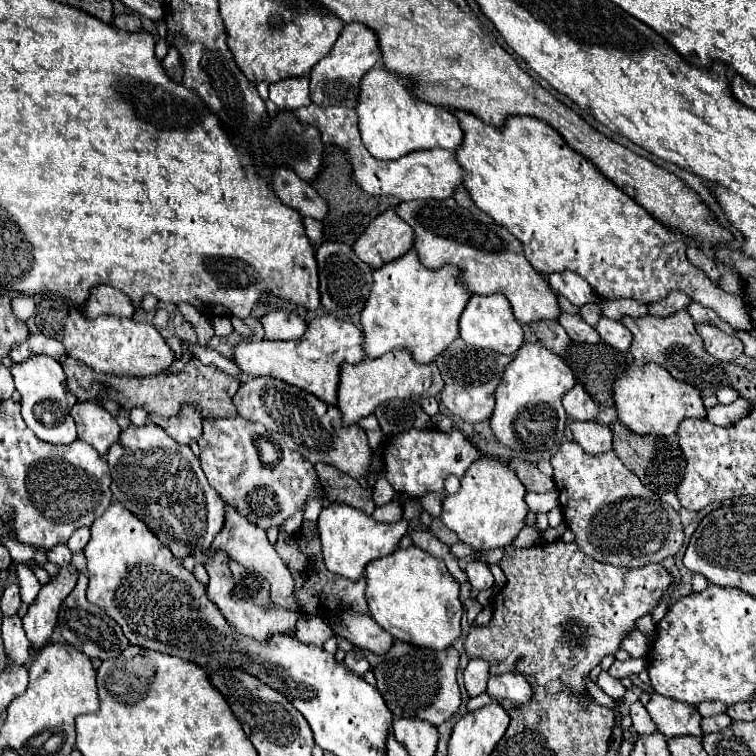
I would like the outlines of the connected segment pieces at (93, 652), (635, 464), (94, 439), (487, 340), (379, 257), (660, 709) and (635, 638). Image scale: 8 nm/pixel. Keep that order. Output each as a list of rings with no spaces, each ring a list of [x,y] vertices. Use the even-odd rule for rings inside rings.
[[[78,574],[78,580],[76,580],[72,594],[68,594],[64,604],[60,606],[58,626],[62,630],[62,636],[70,646],[82,650],[92,660],[96,660],[96,658],[100,658],[100,660],[118,658],[118,654],[122,654],[128,648],[128,640],[122,634],[122,628],[118,626],[118,622],[110,620],[110,616],[106,616],[106,612],[102,608],[88,602],[86,588],[88,588],[88,576]]]
[[[618,420],[610,424],[610,430],[614,434],[614,452],[618,454],[622,464],[626,464],[640,478],[640,482],[646,488],[650,488],[656,494],[662,494],[662,492],[674,490],[680,484],[682,470],[686,464],[684,464],[684,456],[682,456],[676,436],[654,436],[654,434],[640,436],[640,434],[630,432]]]
[[[78,402],[72,406],[72,418],[78,426],[78,438],[106,456],[110,446],[120,438],[116,418],[96,402]]]
[[[474,294],[460,316],[460,338],[474,348],[490,348],[500,354],[514,354],[524,342],[522,336],[524,336],[522,326],[514,318],[510,302],[504,298],[504,294],[492,294],[492,296]]]
[[[390,208],[370,222],[370,226],[354,242],[352,250],[372,270],[378,270],[380,266],[402,258],[402,254],[406,254],[412,246],[412,236],[410,226],[396,218],[394,210]]]
[[[654,692],[650,702],[646,704],[646,710],[666,738],[676,738],[682,734],[702,736],[702,730],[700,730],[702,716],[698,714],[696,708],[686,706],[684,702],[678,702],[674,698],[666,698]]]
[[[632,632],[630,638],[624,638],[622,640],[622,648],[626,652],[630,652],[632,658],[644,658],[644,656],[648,656],[648,640],[640,632]]]

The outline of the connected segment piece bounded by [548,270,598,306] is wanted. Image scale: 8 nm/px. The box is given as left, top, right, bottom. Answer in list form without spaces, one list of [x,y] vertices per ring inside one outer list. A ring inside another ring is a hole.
[[[568,270],[566,272],[554,272],[548,276],[548,282],[556,292],[564,294],[574,306],[584,306],[584,304],[598,300],[598,296],[590,288],[590,284],[574,272],[568,272]]]

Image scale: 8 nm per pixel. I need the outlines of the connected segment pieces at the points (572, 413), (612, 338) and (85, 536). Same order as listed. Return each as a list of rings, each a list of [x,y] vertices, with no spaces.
[[[576,384],[564,398],[562,398],[564,410],[568,414],[570,420],[578,420],[578,422],[588,422],[588,420],[596,420],[598,416],[598,406],[594,404],[594,400],[586,394],[586,390],[582,390],[580,384]]]
[[[600,318],[600,322],[596,324],[596,332],[600,334],[602,342],[612,346],[614,350],[620,350],[620,352],[630,350],[632,332],[622,322],[610,320],[610,318]]]
[[[88,528],[76,530],[76,532],[72,534],[72,538],[68,540],[68,548],[70,548],[70,552],[72,552],[72,554],[76,554],[76,552],[84,552],[88,540],[90,540],[90,530],[88,530]]]

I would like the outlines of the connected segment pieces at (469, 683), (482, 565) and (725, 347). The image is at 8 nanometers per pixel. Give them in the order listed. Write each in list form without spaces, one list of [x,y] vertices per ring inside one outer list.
[[[470,660],[464,670],[464,688],[468,690],[468,696],[474,698],[486,692],[486,682],[488,682],[488,662]]]
[[[480,560],[468,562],[466,576],[468,576],[472,588],[478,590],[478,592],[480,590],[488,590],[488,588],[494,586],[494,576],[492,576],[492,572],[490,572],[490,568],[488,568],[486,562],[480,562]]]
[[[696,324],[696,330],[704,340],[704,350],[710,356],[714,356],[718,362],[732,362],[744,350],[744,344],[740,342],[740,338],[728,336],[710,324]]]

